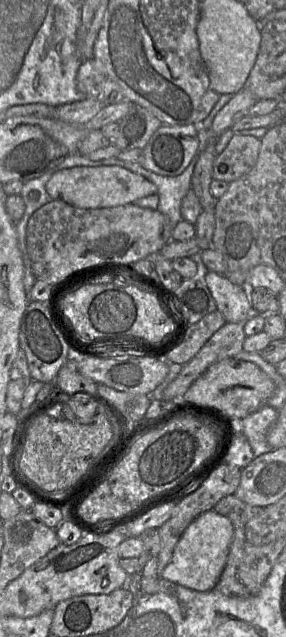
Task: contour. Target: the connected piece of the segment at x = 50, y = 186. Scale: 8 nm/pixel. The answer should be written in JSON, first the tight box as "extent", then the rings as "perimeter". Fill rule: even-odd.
{"extent":[45,166,157,209],"perimeter":[[[76,166],[54,173],[45,185],[53,200],[62,200],[82,209],[98,209],[132,204],[136,199],[156,194],[157,187],[141,175],[120,166]]]}

